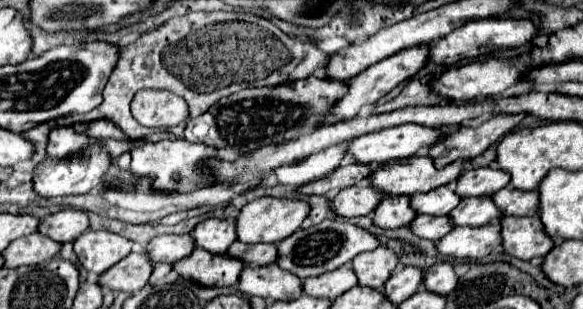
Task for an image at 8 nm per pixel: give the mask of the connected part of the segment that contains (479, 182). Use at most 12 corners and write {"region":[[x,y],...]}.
{"region":[[496,167],[464,171],[454,191],[488,197],[506,187],[510,175]]}

